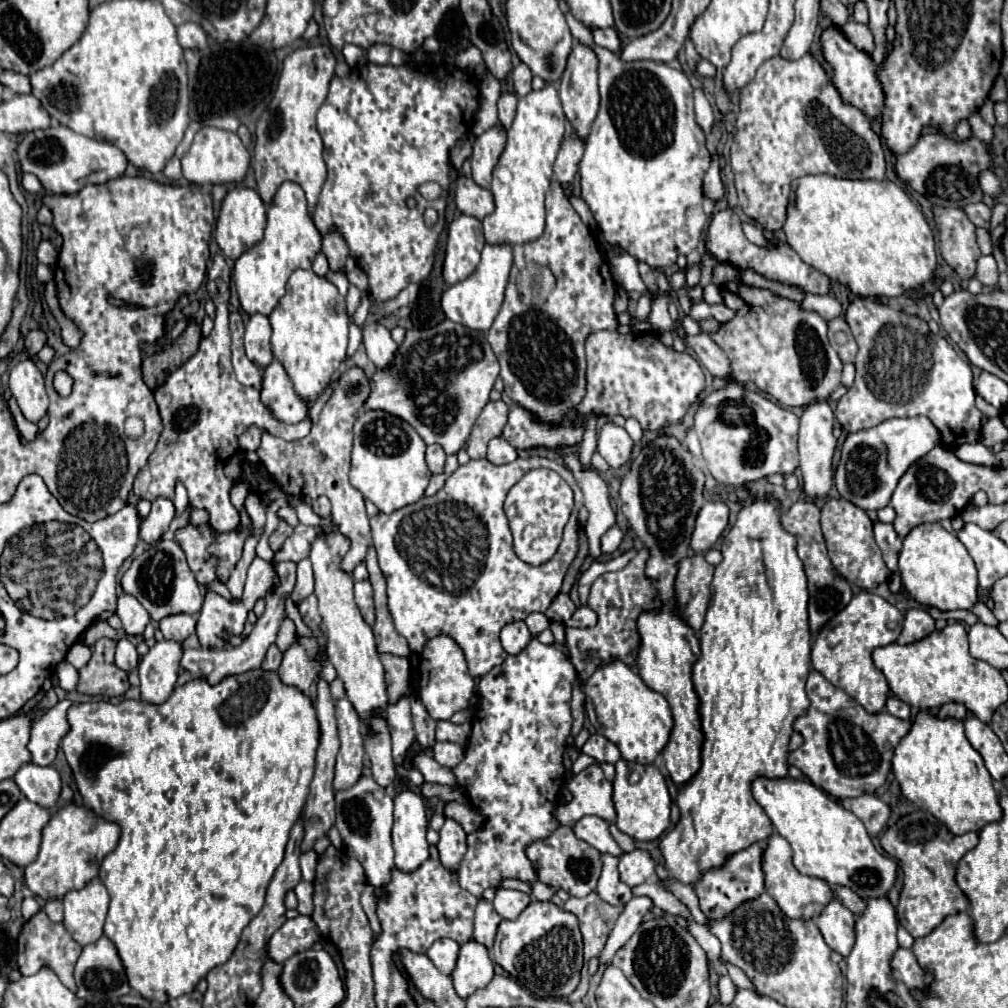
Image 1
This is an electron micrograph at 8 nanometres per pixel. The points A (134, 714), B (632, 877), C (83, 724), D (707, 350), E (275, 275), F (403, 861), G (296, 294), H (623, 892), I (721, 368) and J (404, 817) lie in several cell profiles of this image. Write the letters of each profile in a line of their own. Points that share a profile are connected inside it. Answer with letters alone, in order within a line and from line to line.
A C
B
D I
E
F J
G
H

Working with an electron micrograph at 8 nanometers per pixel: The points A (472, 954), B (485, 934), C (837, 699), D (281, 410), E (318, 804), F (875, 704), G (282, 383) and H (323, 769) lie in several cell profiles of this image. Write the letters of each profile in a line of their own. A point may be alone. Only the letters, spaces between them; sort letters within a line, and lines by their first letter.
A
B
C
D G
E H
F

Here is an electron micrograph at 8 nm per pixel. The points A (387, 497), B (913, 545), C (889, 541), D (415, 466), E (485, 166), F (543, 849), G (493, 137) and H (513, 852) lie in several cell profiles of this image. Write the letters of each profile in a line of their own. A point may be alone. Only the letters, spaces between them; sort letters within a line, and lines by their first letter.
A D
B
C
E G
F
H

